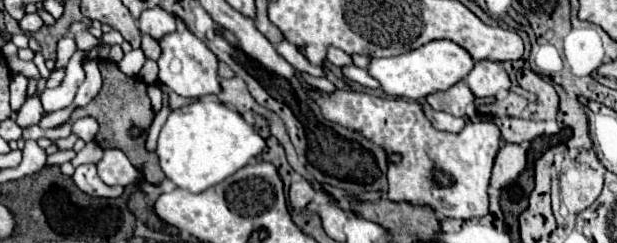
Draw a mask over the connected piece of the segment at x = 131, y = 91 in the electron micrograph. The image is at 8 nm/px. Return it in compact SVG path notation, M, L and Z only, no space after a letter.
M102 59L98 67L100 67L100 73L102 73L102 81L104 81L100 93L86 107L74 109L74 113L70 115L70 121L82 119L82 117L94 117L100 125L100 129L94 137L94 143L98 147L102 147L102 149L108 149L108 147L122 149L126 153L126 157L132 161L132 165L136 165L150 183L162 183L164 181L161 185L162 193L170 193L174 189L180 189L166 175L164 180L164 173L158 165L156 153L148 153L146 147L144 147L148 127L152 125L152 119L154 119L154 111L152 111L152 105L150 105L146 83L140 77L126 77L114 61Z

